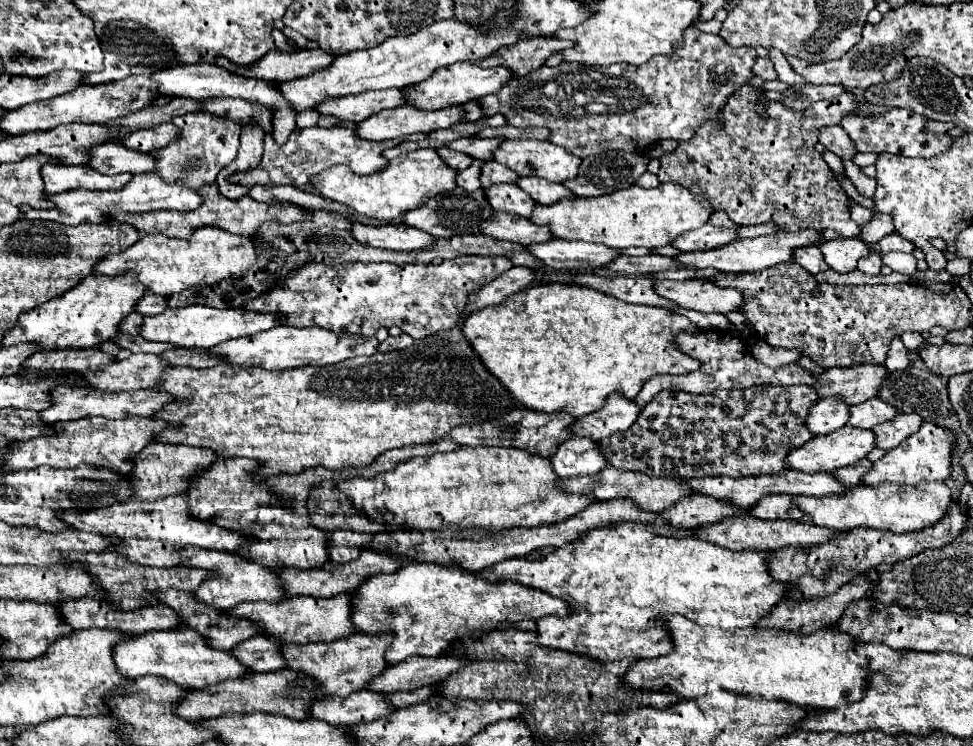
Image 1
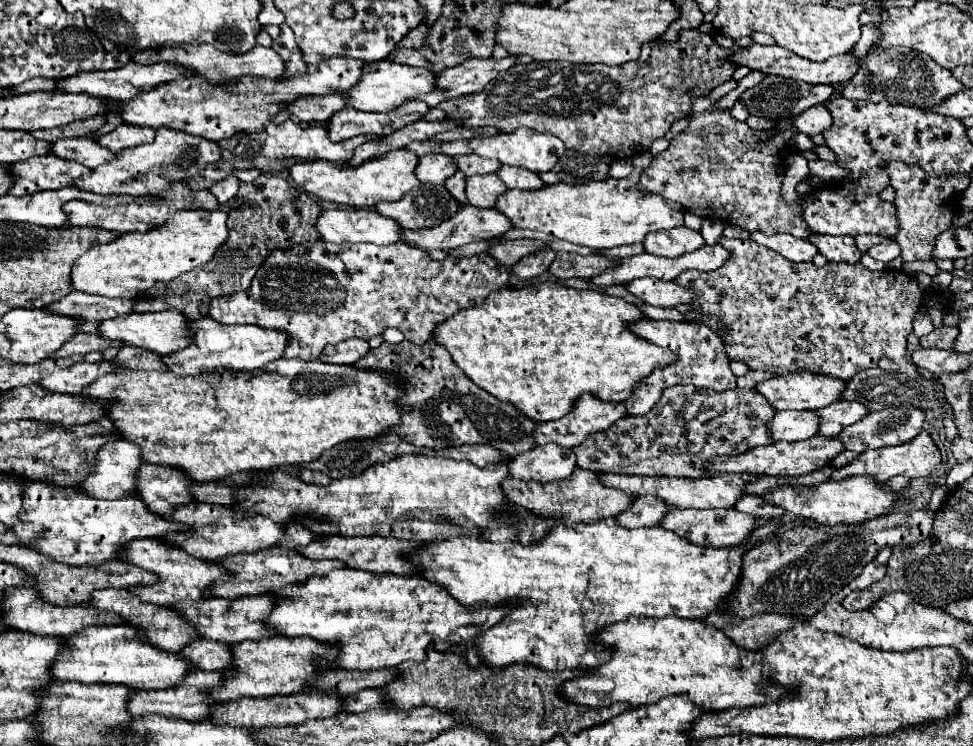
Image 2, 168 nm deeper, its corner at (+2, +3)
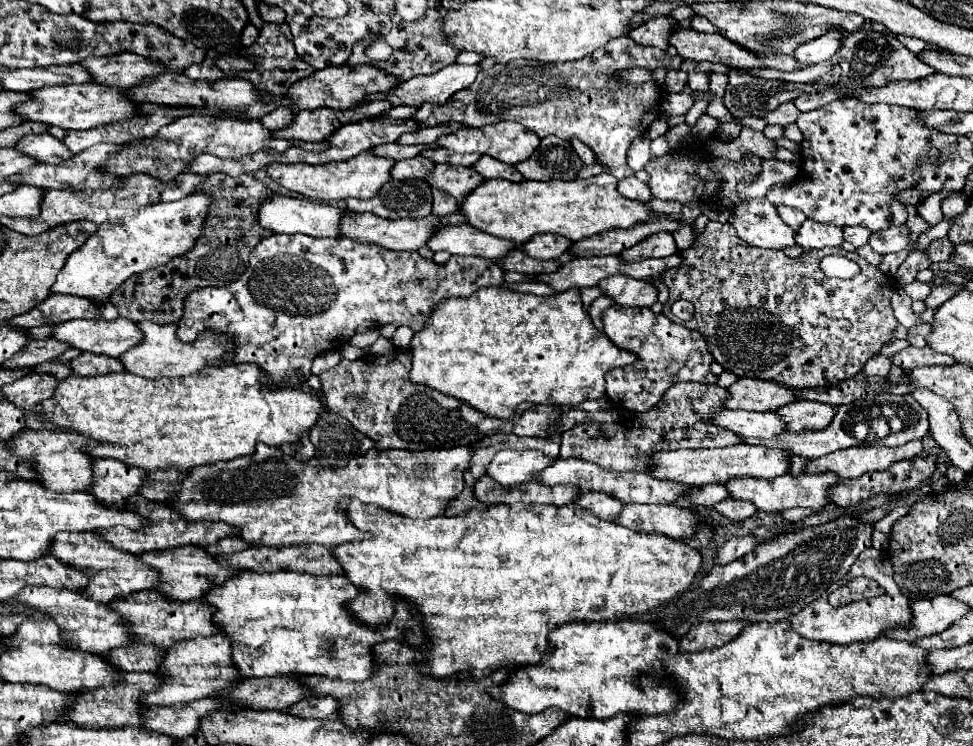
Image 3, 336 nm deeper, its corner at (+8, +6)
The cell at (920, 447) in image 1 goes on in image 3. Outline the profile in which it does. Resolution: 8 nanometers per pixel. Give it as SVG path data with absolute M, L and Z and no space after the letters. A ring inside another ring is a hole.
M914 440L898 448L886 448L886 446L858 446L858 448L846 448L836 450L830 456L816 458L808 464L808 474L824 474L834 472L838 478L858 478L872 470L884 470L892 462L898 460L914 460L916 456L924 454L922 442Z

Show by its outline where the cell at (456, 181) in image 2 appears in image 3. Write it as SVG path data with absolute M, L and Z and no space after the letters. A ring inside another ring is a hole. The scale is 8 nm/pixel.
M432 188L432 196L434 196L434 206L432 206L432 214L436 216L446 216L458 210L458 202L454 196L450 196L448 192L440 190L440 188Z

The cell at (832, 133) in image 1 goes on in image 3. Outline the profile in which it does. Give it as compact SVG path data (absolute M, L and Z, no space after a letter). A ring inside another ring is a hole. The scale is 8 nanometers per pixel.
M786 102L786 104L782 104L780 108L776 108L774 112L768 112L768 114L764 116L764 120L766 120L768 124L788 126L788 124L796 124L798 116L800 116L800 110L794 106L794 102Z

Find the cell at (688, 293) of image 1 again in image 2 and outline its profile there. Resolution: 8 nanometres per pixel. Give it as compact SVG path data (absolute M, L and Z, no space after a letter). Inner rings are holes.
M650 277L634 279L626 285L626 289L640 301L654 307L676 307L690 299L690 291L684 287L678 287L676 283L658 283Z

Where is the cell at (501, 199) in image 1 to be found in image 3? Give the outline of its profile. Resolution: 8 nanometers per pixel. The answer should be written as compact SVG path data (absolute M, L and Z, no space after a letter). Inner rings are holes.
M436 164L436 170L430 174L428 182L430 186L436 186L452 194L458 202L464 202L466 196L470 196L470 192L474 192L484 182L484 178L466 166Z

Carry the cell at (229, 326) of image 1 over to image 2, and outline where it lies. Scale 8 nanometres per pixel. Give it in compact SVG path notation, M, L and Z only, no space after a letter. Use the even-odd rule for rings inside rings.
M178 311L130 313L130 315L120 315L116 319L102 321L98 325L98 335L110 341L120 341L122 345L128 345L128 347L138 347L160 355L168 355L170 351L178 351L178 347L182 347L182 323L190 323L190 321L182 321Z

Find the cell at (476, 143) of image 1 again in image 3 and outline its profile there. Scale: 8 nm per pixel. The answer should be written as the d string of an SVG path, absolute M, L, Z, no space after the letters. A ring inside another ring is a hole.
M398 142L394 144L384 144L384 146L376 146L372 152L378 156L386 156L392 160L404 160L404 158L414 158L418 154L422 154L426 148L424 146L402 146Z

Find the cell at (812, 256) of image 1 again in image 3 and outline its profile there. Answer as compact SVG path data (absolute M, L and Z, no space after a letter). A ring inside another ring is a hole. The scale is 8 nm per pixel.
M752 198L750 202L734 208L730 224L750 246L768 250L784 250L796 246L794 232L780 220L776 208L768 204L768 198Z

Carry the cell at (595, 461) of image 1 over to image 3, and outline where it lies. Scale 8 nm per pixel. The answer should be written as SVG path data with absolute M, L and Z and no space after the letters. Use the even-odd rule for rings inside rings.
M500 450L492 464L488 464L486 474L502 486L520 486L536 480L536 476L552 464L552 460L556 458L544 456L544 452L536 450Z

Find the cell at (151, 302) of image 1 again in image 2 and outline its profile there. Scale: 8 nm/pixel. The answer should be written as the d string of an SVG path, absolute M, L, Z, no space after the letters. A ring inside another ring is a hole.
M70 291L60 301L50 303L46 311L66 315L78 321L106 321L118 315L126 315L132 311L134 301L130 299L102 299L98 295L86 295L78 291Z

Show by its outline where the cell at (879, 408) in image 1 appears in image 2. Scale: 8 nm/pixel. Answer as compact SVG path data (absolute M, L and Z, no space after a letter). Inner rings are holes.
M836 401L826 407L820 407L818 411L814 411L820 419L818 435L824 435L824 437L838 435L842 427L848 427L850 423L856 423L858 419L862 419L866 411L868 407L862 407L860 403L850 403L850 401Z

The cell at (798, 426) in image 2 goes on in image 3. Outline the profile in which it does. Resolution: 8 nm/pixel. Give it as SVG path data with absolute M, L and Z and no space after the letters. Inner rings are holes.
M722 410L716 416L716 424L732 430L744 438L772 440L780 432L786 432L784 420L776 412L748 412L748 410Z

